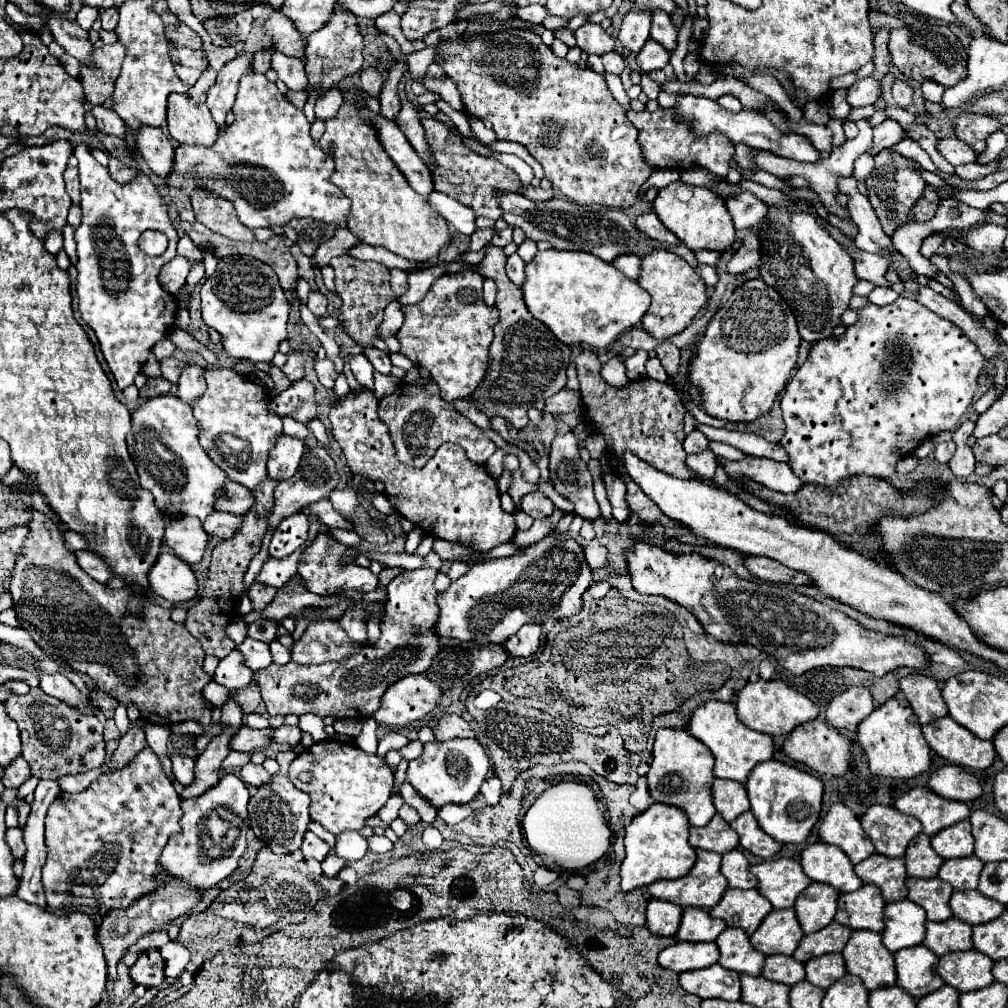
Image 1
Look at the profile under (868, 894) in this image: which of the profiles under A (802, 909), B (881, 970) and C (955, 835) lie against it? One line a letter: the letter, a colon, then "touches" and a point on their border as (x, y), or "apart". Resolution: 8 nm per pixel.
A: touches (836, 906)
B: touches (867, 930)
C: apart

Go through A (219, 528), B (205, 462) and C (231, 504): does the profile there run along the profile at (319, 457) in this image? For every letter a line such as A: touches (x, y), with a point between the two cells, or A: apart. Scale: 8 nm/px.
A: apart
B: apart
C: apart

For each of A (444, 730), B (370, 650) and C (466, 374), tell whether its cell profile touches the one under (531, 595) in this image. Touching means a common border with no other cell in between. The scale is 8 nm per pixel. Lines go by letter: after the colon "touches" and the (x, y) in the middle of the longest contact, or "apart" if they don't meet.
A: apart
B: touches (437, 621)
C: apart

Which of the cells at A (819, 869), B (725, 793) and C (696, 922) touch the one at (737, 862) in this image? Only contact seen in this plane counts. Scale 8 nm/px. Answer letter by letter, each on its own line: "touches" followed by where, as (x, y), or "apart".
A: apart
B: apart
C: apart

